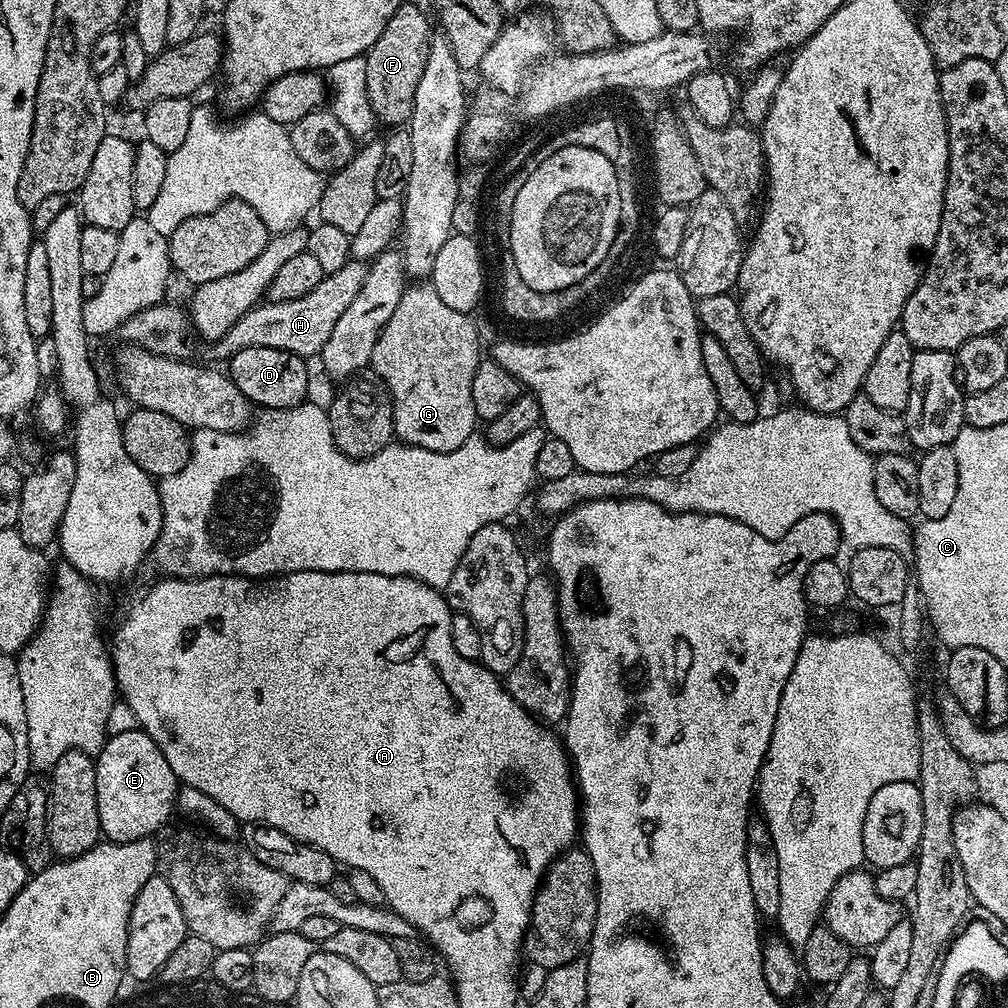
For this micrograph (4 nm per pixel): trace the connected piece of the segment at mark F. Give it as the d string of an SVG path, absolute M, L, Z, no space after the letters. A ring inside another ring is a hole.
M401 3L400 8L394 10L394 18L386 22L386 30L382 30L378 42L374 42L372 49L364 56L366 94L372 107L372 115L379 123L381 120L384 124L392 124L388 126L404 126L411 118L415 90L426 67L434 35L434 24L430 16L429 20L418 5Z

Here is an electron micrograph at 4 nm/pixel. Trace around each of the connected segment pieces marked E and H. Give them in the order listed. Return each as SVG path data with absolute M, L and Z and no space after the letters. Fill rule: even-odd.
M139 727L126 734L108 736L95 762L98 822L105 841L121 844L146 840L155 837L171 821L168 819L172 812L174 816L177 811L176 775L162 750Z
M351 259L346 266L342 266L342 270L325 274L322 282L318 282L318 286L310 290L310 294L302 294L302 298L257 304L249 312L242 314L242 318L238 318L238 322L234 322L234 326L230 326L230 330L226 330L226 334L211 345L213 354L224 362L238 350L246 350L250 346L266 346L293 352L305 358L319 357L338 318L345 313L345 309L362 289L368 267L365 261Z

